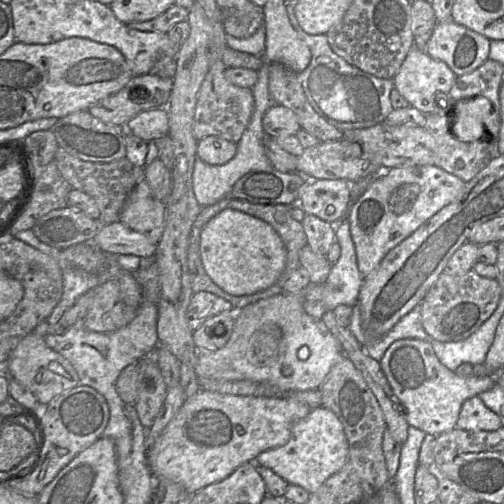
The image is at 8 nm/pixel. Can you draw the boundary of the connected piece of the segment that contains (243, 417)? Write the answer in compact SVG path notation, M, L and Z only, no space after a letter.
M199 389L193 397L185 399L174 418L147 449L148 467L157 480L178 483L188 494L194 494L225 479L242 464L255 462L261 452L286 444L294 423L307 416L310 410L293 397L237 396Z

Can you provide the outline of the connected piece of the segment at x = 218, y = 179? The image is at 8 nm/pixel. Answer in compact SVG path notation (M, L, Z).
M265 62L257 71L257 82L251 88L254 97L254 112L240 141L237 143L235 156L223 165L210 165L197 156L195 158L192 185L195 198L201 207L213 205L230 196L234 184L249 171L254 169L272 169L273 167L264 149L264 139L267 135L262 125L262 118L265 112L274 105L268 89L268 64Z

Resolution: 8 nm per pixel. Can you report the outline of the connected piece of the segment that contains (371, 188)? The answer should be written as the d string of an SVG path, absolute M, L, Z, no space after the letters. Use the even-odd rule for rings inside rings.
M435 165L392 168L375 175L347 212L358 269L362 277L368 276L391 249L453 202L464 186L463 180Z

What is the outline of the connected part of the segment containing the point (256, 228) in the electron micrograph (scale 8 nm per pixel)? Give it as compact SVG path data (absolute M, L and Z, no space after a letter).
M226 208L202 229L200 256L205 272L220 289L230 295L244 296L275 283L285 268L287 252L271 225L244 212Z

